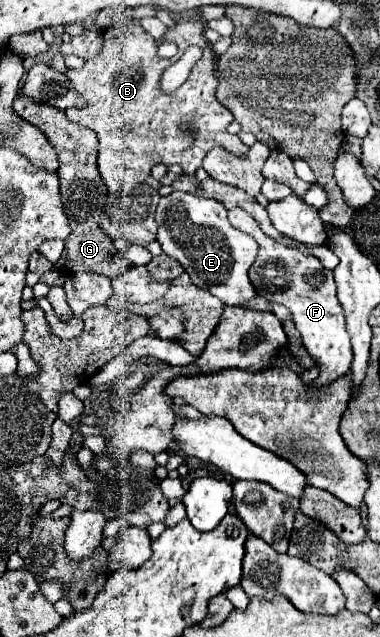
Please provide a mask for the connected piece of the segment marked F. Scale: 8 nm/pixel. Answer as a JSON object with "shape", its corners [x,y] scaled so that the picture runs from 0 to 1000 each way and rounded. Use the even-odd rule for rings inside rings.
{"shape":[[[629,325],[608,328],[603,347],[618,359],[645,363],[682,381],[682,400],[676,400],[666,419],[655,422],[661,444],[676,454],[676,463],[703,466],[718,476],[739,476],[771,491],[776,513],[792,523],[792,538],[808,548],[808,554],[824,557],[829,573],[839,576],[839,589],[824,598],[824,608],[839,611],[839,608],[855,608],[855,604],[887,598],[892,592],[903,592],[908,582],[918,582],[918,576],[924,576],[929,551],[918,542],[918,523],[908,520],[903,485],[882,463],[876,429],[866,422],[855,422],[834,403],[803,400],[771,388],[734,385],[724,375],[703,372],[682,359],[676,347],[639,328],[629,328]],[[708,454],[745,454],[745,457],[708,457]]]}

